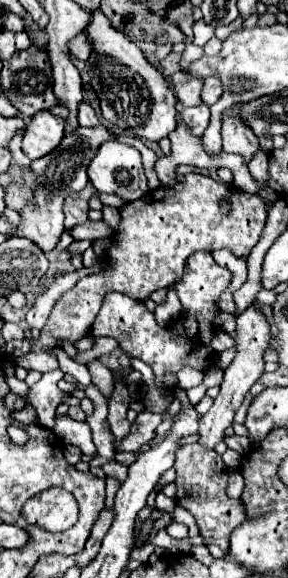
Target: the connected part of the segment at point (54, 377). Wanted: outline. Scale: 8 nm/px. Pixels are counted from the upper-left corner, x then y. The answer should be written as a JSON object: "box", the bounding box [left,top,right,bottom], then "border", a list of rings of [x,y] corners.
{"box":[29,369,65,429],"border":[[[53,369],[53,371],[43,373],[39,383],[29,389],[29,403],[37,411],[39,425],[43,425],[47,429],[55,427],[55,409],[61,403],[61,399],[65,397],[65,393],[59,391],[59,387],[57,387],[59,379],[63,379],[63,371]]]}

